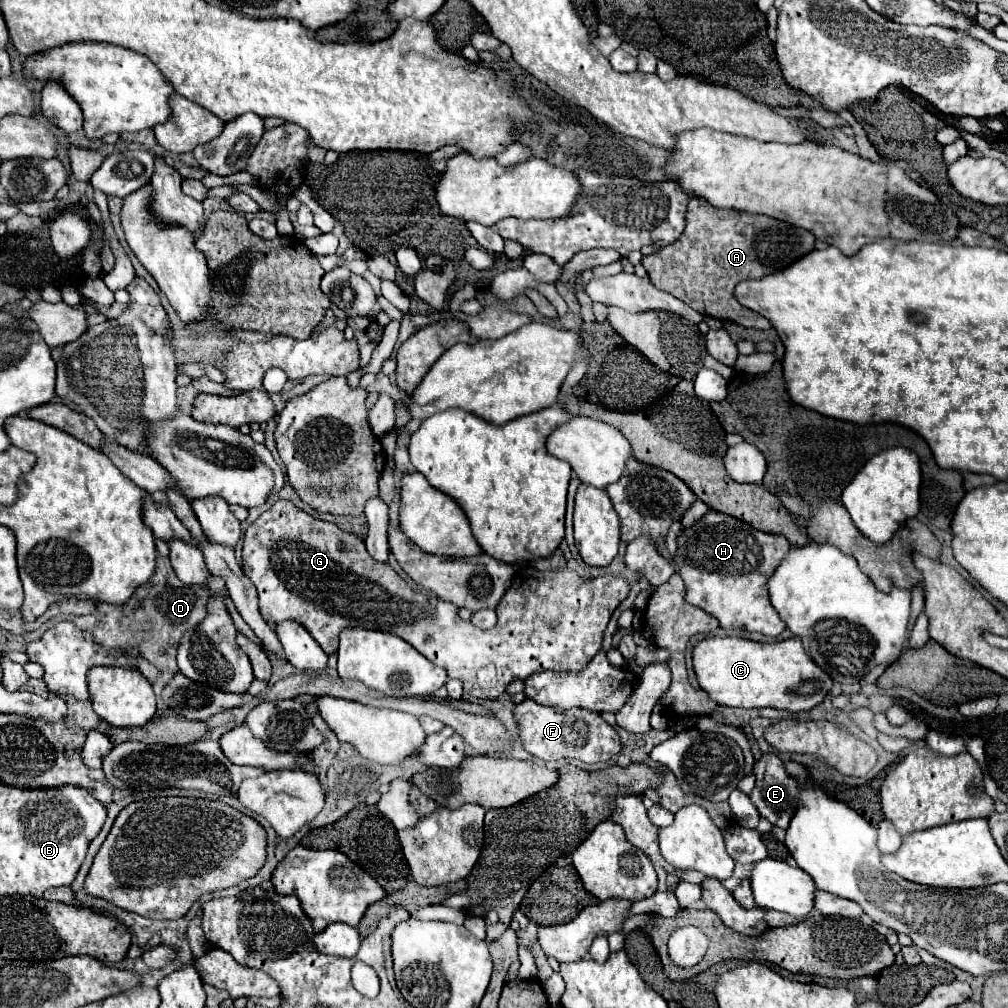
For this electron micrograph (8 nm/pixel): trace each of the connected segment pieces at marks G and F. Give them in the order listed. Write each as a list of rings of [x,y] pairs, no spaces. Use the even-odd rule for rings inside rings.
[[[277,501],[269,511],[265,511],[257,521],[253,521],[249,525],[249,529],[245,531],[245,537],[243,537],[243,573],[251,579],[251,583],[257,587],[257,593],[259,593],[259,611],[263,615],[265,621],[273,623],[273,625],[279,625],[283,621],[297,621],[301,623],[309,633],[311,637],[321,645],[321,649],[331,655],[337,651],[337,645],[339,645],[339,633],[347,627],[365,627],[365,629],[373,629],[373,631],[385,631],[385,633],[391,633],[391,635],[397,635],[401,637],[403,641],[407,641],[409,645],[413,645],[421,655],[425,655],[429,661],[433,661],[435,665],[443,667],[447,671],[449,677],[455,677],[463,683],[463,691],[475,699],[497,699],[505,693],[507,685],[517,681],[517,679],[527,679],[529,675],[533,673],[541,673],[541,671],[547,671],[547,669],[553,669],[553,671],[583,671],[587,667],[587,663],[601,651],[601,641],[603,641],[603,631],[613,615],[613,611],[617,609],[617,605],[629,595],[629,581],[621,575],[603,575],[603,577],[597,577],[597,579],[581,579],[575,571],[571,569],[557,569],[557,571],[537,571],[533,567],[521,567],[517,569],[517,579],[511,583],[515,587],[509,587],[507,593],[503,595],[503,603],[499,603],[499,621],[493,629],[477,629],[471,621],[463,621],[459,615],[457,615],[457,607],[449,601],[443,601],[439,597],[433,595],[431,597],[425,597],[417,591],[413,591],[387,563],[377,563],[373,561],[367,551],[365,551],[365,543],[363,539],[351,535],[351,533],[343,533],[335,523],[327,523],[327,521],[319,521],[319,519],[313,519],[311,515],[303,513],[301,509],[297,509],[291,501]]]
[[[525,699],[515,707],[515,719],[521,729],[521,741],[523,747],[543,759],[543,761],[557,761],[557,759],[579,759],[583,763],[597,763],[597,761],[609,761],[613,755],[621,751],[619,735],[615,729],[603,721],[599,713],[587,711],[587,709],[557,709],[539,705],[533,699]]]

